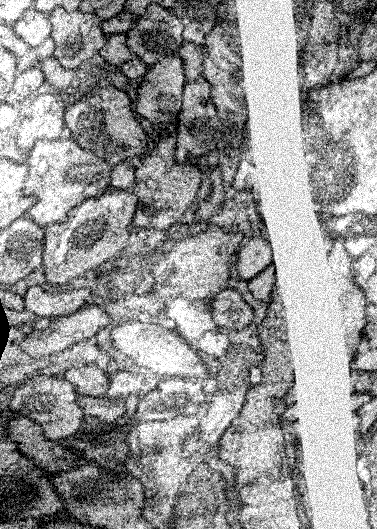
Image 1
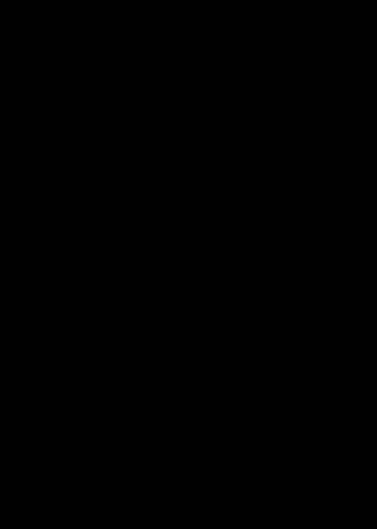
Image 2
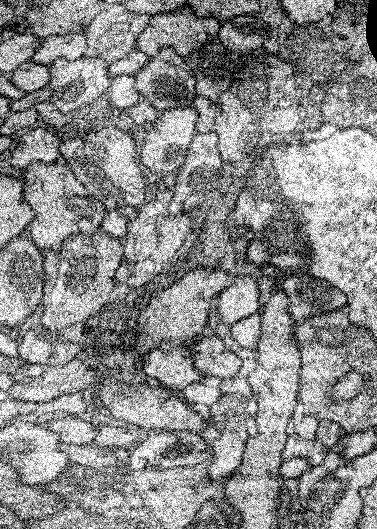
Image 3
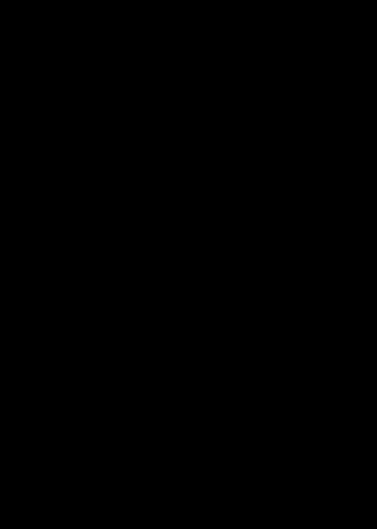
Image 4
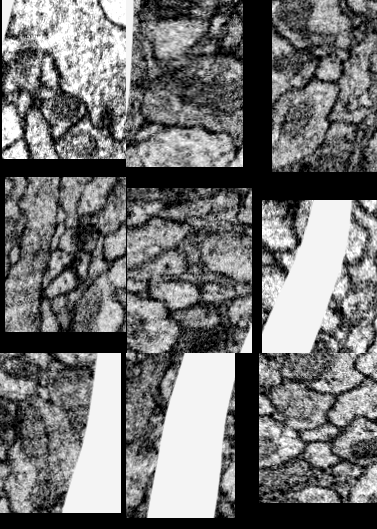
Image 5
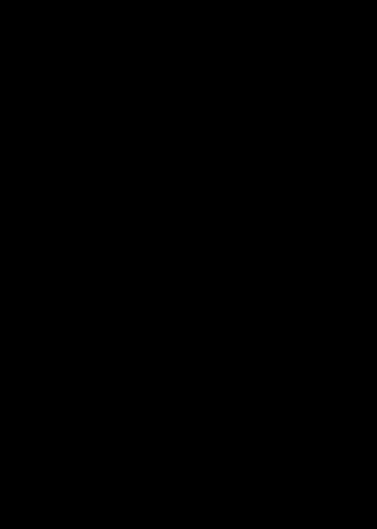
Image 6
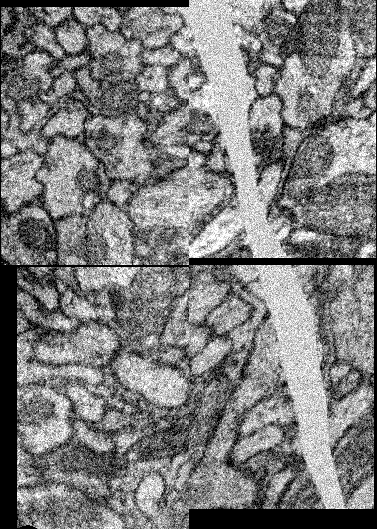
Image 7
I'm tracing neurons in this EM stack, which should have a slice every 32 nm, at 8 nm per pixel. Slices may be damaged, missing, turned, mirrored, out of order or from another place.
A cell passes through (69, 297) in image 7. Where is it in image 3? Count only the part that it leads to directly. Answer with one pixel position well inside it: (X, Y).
(50, 354)

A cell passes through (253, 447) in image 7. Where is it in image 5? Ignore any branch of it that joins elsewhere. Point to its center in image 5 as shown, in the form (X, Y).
(68, 279)

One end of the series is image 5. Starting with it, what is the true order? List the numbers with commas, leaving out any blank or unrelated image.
5, 3, 1, 7

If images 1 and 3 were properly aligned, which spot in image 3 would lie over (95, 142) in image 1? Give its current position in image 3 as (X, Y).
(89, 177)

